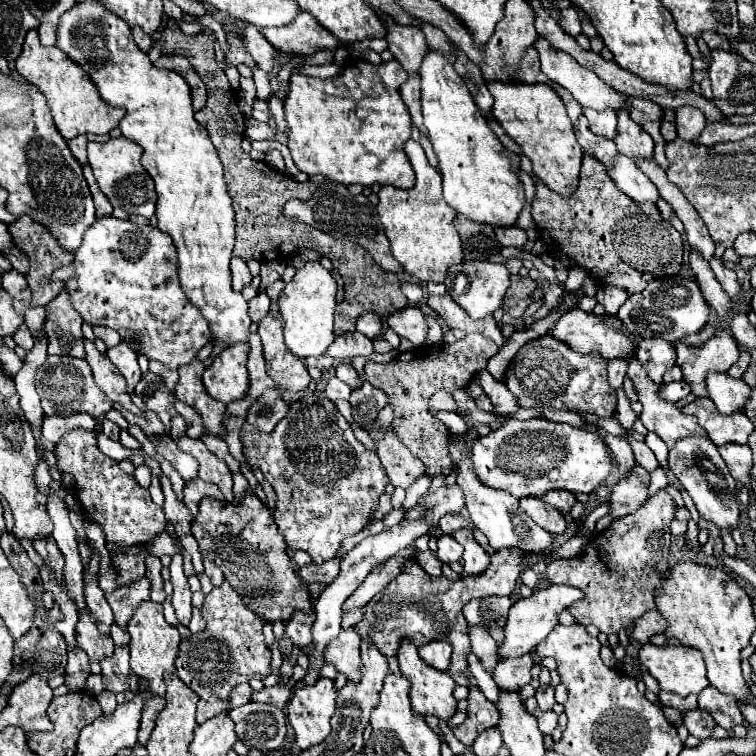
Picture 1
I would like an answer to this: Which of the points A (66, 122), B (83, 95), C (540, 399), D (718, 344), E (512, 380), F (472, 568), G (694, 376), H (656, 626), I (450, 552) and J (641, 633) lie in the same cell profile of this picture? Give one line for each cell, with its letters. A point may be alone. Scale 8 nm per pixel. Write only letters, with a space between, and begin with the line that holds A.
A B
C E
D G
F
H J
I

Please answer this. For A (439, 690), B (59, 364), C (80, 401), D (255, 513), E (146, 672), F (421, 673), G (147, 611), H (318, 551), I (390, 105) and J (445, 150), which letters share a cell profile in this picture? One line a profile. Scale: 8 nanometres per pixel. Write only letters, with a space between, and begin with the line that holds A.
A F
B C
D
E G
H
I
J

